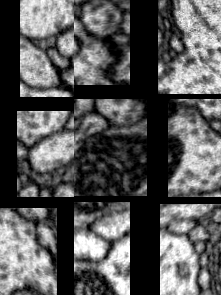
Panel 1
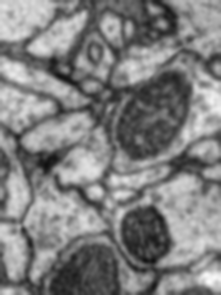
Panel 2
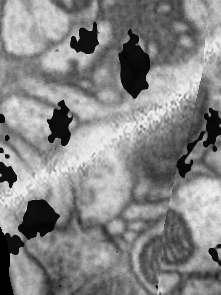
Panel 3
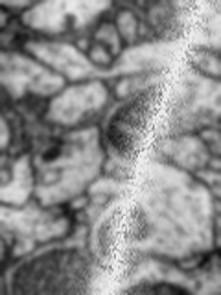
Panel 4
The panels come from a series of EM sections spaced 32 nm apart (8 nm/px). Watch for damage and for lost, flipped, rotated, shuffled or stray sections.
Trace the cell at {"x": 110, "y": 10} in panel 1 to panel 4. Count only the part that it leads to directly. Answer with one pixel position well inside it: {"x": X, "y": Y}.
{"x": 127, "y": 22}

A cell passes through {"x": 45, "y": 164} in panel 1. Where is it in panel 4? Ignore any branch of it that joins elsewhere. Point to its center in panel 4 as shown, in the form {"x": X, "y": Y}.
{"x": 77, "y": 104}

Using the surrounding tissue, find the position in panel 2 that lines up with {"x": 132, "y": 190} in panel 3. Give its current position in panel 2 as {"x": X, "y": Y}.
{"x": 113, "y": 159}

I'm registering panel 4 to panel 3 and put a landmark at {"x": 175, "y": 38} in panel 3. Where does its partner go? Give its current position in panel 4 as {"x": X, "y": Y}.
{"x": 169, "y": 15}

